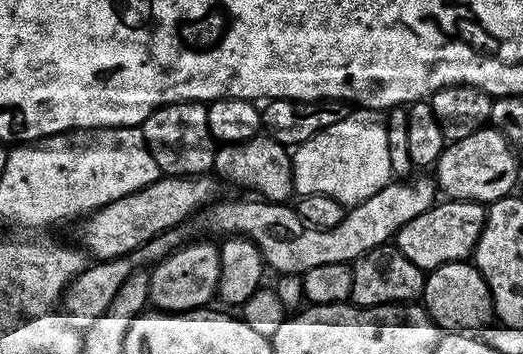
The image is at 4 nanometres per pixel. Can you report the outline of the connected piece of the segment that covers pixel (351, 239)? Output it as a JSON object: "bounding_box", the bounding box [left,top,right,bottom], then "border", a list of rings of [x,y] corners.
{"bounding_box":[203,177,439,276],"border":[[[405,177],[400,181],[390,181],[361,204],[350,206],[335,229],[308,227],[292,206],[262,201],[257,197],[222,198],[210,203],[203,211],[205,227],[211,234],[217,235],[213,237],[241,235],[250,239],[259,249],[270,272],[277,271],[278,276],[302,276],[319,265],[352,264],[353,260],[363,257],[363,253],[386,246],[397,236],[399,229],[407,225],[407,221],[415,221],[419,213],[427,213],[427,209],[438,202],[439,188],[432,178],[417,178]]]}

